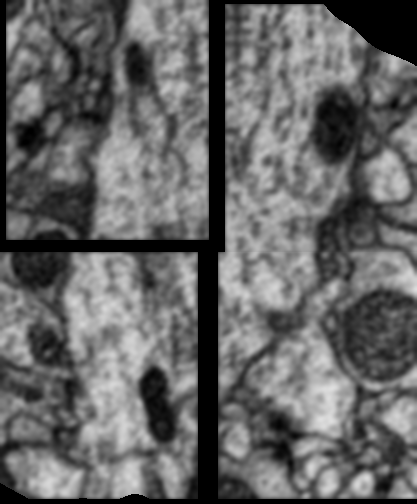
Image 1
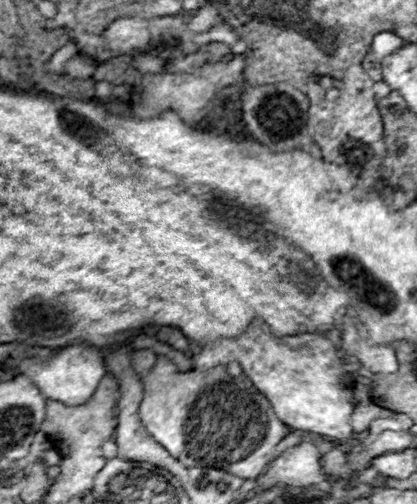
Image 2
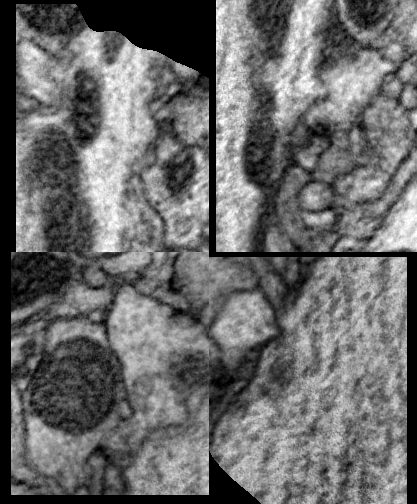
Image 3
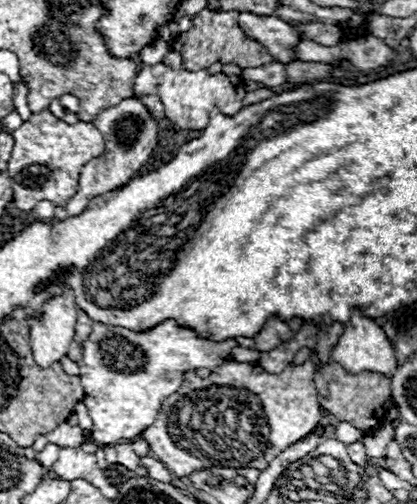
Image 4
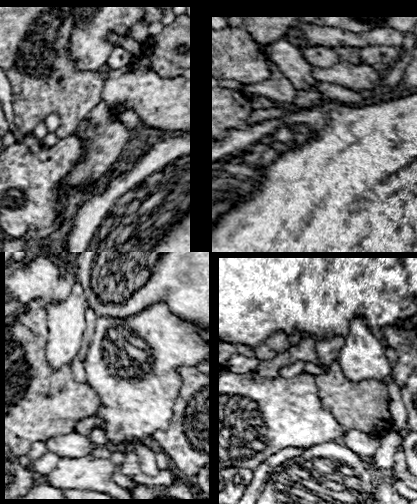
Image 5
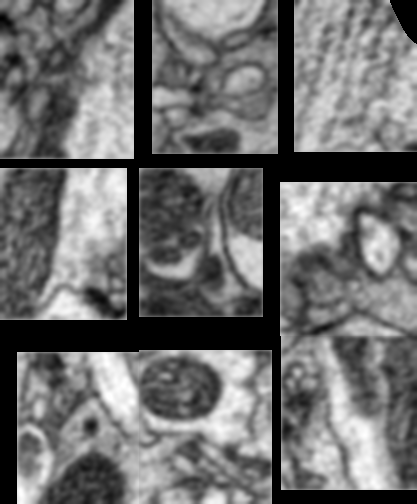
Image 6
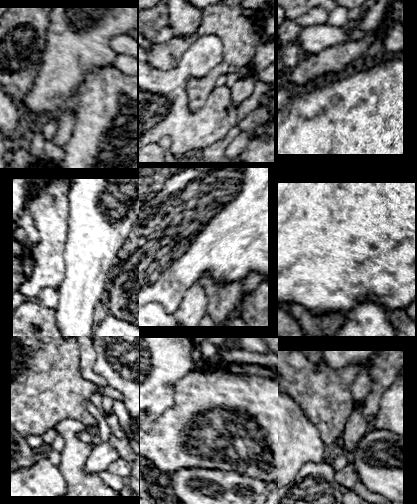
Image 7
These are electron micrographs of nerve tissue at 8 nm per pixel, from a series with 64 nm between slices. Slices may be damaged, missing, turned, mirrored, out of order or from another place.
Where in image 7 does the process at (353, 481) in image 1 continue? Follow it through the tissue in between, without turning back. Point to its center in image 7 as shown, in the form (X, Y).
(31, 489)

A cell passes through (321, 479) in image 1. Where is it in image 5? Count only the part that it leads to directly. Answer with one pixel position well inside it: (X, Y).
(75, 474)

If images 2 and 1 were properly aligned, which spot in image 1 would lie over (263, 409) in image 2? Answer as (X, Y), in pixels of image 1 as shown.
(353, 366)

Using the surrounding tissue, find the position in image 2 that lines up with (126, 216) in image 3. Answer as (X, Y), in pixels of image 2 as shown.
(304, 183)

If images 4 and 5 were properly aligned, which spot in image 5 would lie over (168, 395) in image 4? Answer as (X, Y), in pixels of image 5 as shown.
(176, 397)

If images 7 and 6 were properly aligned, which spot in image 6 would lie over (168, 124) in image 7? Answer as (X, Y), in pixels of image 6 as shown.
(244, 149)

